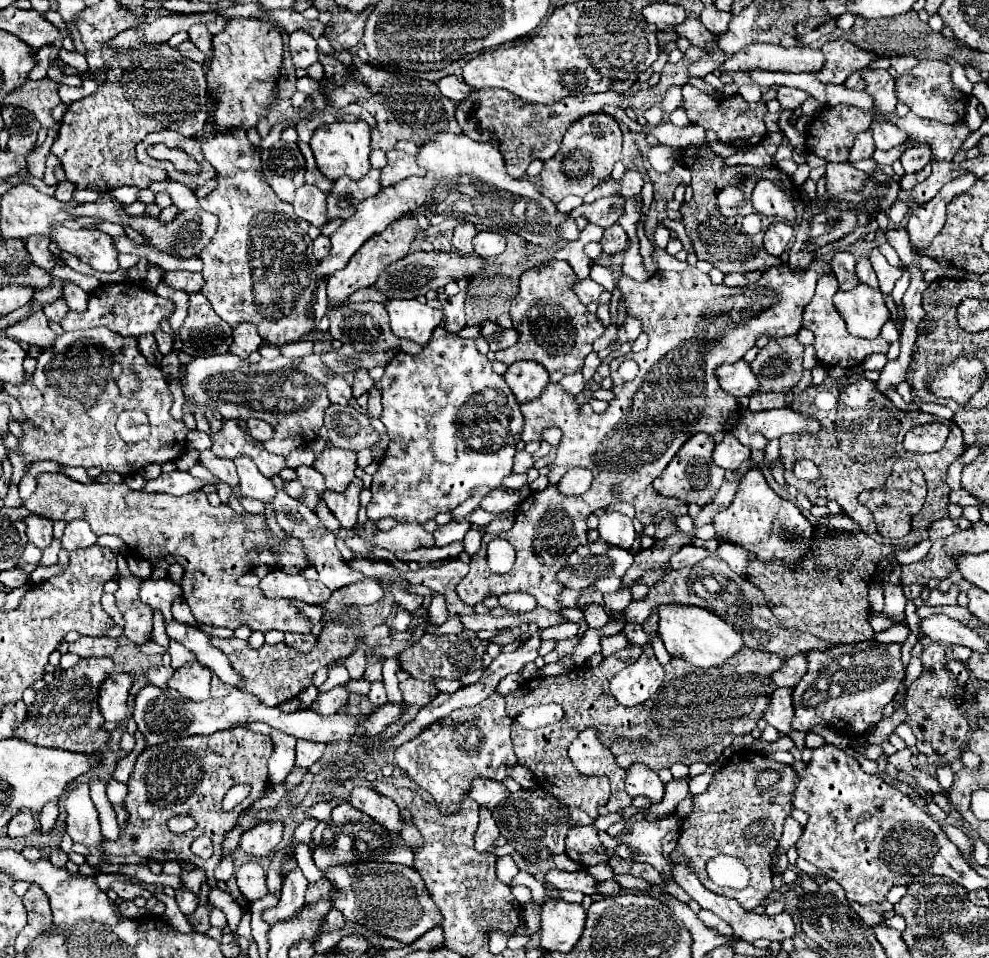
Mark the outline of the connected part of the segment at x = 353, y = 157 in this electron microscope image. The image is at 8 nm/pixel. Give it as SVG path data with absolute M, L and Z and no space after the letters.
M359 120L359 122L333 122L333 124L325 124L319 126L311 138L311 150L315 154L315 162L317 168L321 170L323 176L327 176L329 180L337 180L341 176L349 176L351 180L361 180L361 176L365 176L365 172L371 170L371 162L369 162L369 124Z

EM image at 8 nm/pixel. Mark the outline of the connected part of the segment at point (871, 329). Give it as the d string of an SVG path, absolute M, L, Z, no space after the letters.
M857 284L847 292L837 290L833 304L843 316L847 330L859 338L877 338L891 316L881 290L873 290L865 284Z

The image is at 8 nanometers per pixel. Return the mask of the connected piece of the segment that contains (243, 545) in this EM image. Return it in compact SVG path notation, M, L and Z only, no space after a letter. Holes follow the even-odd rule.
M43 472L37 476L37 490L31 498L23 502L23 506L37 516L49 520L87 520L91 530L97 536L113 534L119 536L135 556L149 560L151 564L165 560L165 556L173 556L177 564L183 566L183 598L189 604L193 616L201 624L223 626L223 628L239 628L247 624L251 630L281 630L295 634L309 634L313 624L311 620L293 608L290 599L265 598L259 590L241 588L237 578L247 574L253 568L253 562L247 562L245 556L249 552L261 554L263 548L279 550L279 568L285 572L301 572L311 566L305 550L301 550L301 542L289 534L279 540L267 526L263 514L237 514L229 506L211 506L207 496L199 492L191 492L185 496L171 494L145 494L137 490L129 490L127 484L81 484L65 474L49 474ZM241 600L242 610L235 610L235 602Z

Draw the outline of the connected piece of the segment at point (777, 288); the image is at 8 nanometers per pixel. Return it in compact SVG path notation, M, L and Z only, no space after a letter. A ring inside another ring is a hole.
M813 262L813 266L809 268L809 272L789 272L789 270L787 270L787 264L783 264L781 268L769 268L767 272L761 274L761 278L759 278L757 282L753 282L753 284L749 284L749 286L745 286L745 288L727 288L727 286L721 286L721 284L713 284L713 282L709 280L709 276L703 274L703 272L699 272L695 266L689 266L685 272L658 271L653 278L649 278L649 280L645 280L645 282L635 282L635 280L625 278L625 276L619 278L619 284L617 284L617 286L619 286L619 290L623 292L623 296L625 296L625 300L627 300L627 312L629 312L631 316L635 316L635 318L641 320L643 330L649 334L649 346L647 346L647 350L643 350L643 352L630 352L624 356L615 358L610 362L610 377L613 379L613 392L615 392L615 398L611 400L609 408L607 408L603 414L593 414L589 420L579 420L581 406L577 404L575 396L571 396L569 392L565 392L559 384L549 384L549 386L545 388L545 392L541 392L539 398L521 404L521 412L523 412L523 416L525 416L525 428L523 428L523 438L521 438L521 440L525 440L525 442L531 442L531 440L543 440L543 434L541 434L541 432L543 432L545 428L553 428L553 426L555 426L555 428L561 428L563 431L561 442L559 442L559 446L557 446L557 456L555 456L555 460L549 464L549 468L551 468L551 470L549 470L549 486L547 486L541 494L533 494L533 496L525 498L525 500L521 502L521 506L515 510L515 526L513 526L509 532L501 532L501 534L499 534L501 538L509 540L509 542L515 546L517 560L515 560L513 568L511 568L507 574L495 574L495 572L489 572L489 568L487 568L487 560L485 560L487 556L481 556L481 554L485 552L485 546L487 546L495 536L493 536L493 534L485 534L485 536L483 536L483 548L481 548L481 552L475 554L475 556L471 558L471 572L467 574L467 578L463 578L463 580L457 584L457 594L459 594L459 598L461 598L465 604L475 606L475 604L481 604L487 596L501 596L501 594L507 594L507 592L527 592L527 594L531 594L531 596L537 598L537 604L539 604L539 606L543 606L543 608L547 608L547 610L553 610L553 612L559 612L561 606L557 604L557 594L563 590L563 586L555 580L555 574L565 566L567 556L569 556L571 552L575 552L577 546L581 546L581 544L587 542L587 518L589 518L593 512L597 512L599 508L605 508L605 506L613 504L615 500L623 500L623 502L633 504L637 520L641 520L645 526L653 524L653 516L655 516L657 512L661 512L661 510L673 514L673 516L683 516L683 514L687 514L687 504L685 504L685 502L681 502L681 500L669 500L669 498L657 494L657 492L653 490L651 480L657 478L657 476L667 468L667 464L669 464L671 458L677 454L677 450L679 450L679 448L681 448L681 446L683 446L693 434L697 434L697 432L705 432L705 434L711 434L711 436L713 436L713 434L717 434L717 432L729 432L729 430L739 422L739 404L737 404L737 398L721 390L719 382L715 380L715 368L717 368L719 364L723 364L723 362L739 362L739 360L745 356L745 352L751 350L751 348L755 346L755 342L757 342L759 336L783 338L783 336L793 336L793 334L799 332L799 328L801 328L801 314L803 314L803 308L811 302L811 298L813 298L813 294L815 294L817 280L819 280L819 276L823 274L823 270L827 270L827 268L819 268L817 264L819 264L819 262ZM625 359L635 360L635 362L639 364L639 374L637 374L635 380L631 380L631 382L625 382L625 380L620 379L617 375L617 368L619 368L619 365ZM571 468L589 468L589 470L593 472L593 484L591 484L591 488L589 488L585 494L579 494L579 496L557 494L557 488L555 488L555 486L559 484L561 476L565 476L565 472L571 470Z

